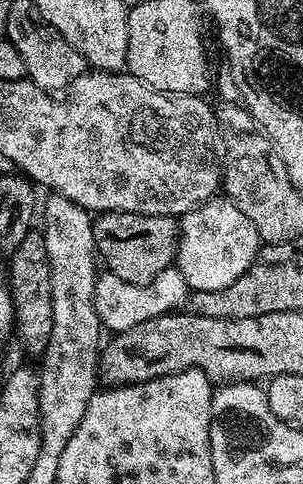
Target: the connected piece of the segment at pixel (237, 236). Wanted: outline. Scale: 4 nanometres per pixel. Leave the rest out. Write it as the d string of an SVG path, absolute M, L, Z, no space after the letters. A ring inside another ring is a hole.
M213 197L179 219L180 238L175 265L191 291L222 290L249 269L260 255L262 241L250 218L234 206L232 200Z

